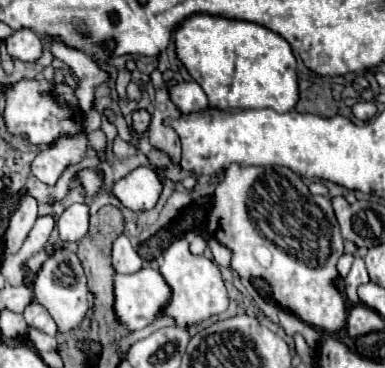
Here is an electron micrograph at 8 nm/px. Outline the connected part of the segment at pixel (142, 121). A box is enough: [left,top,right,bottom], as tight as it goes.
[132,111,150,131]

